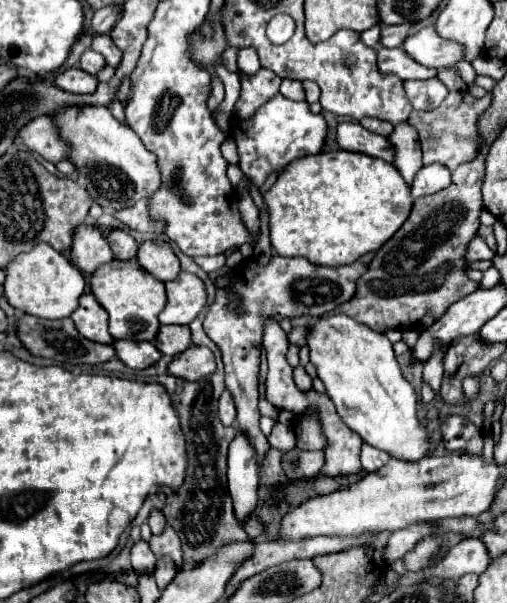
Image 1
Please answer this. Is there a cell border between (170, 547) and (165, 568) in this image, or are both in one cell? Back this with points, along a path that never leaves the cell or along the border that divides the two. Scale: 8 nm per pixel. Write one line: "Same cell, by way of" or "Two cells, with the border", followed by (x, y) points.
Two cells, with the border (157, 559), (160, 559), (161, 557), (170, 557), (174, 561), (177, 572)

